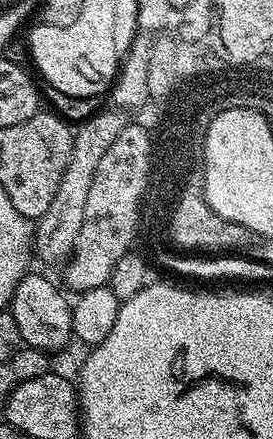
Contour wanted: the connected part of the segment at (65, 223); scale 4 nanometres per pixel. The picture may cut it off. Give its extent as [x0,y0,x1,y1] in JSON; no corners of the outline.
[34,108,128,265]

